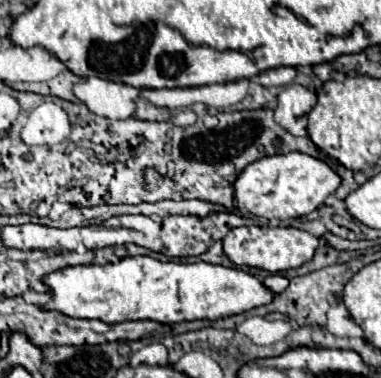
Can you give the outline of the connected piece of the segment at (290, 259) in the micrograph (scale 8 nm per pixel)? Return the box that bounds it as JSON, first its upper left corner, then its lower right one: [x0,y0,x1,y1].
[224,226,318,272]

